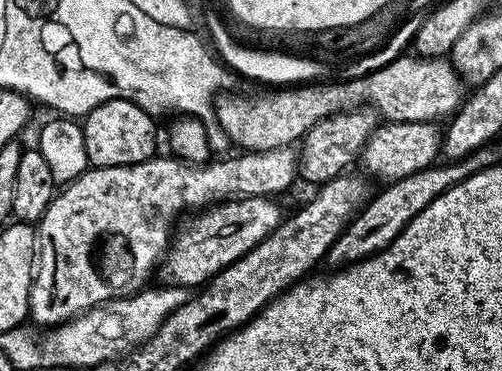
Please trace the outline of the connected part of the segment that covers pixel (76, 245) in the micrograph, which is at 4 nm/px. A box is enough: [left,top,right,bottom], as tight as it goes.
[29,147,299,327]

